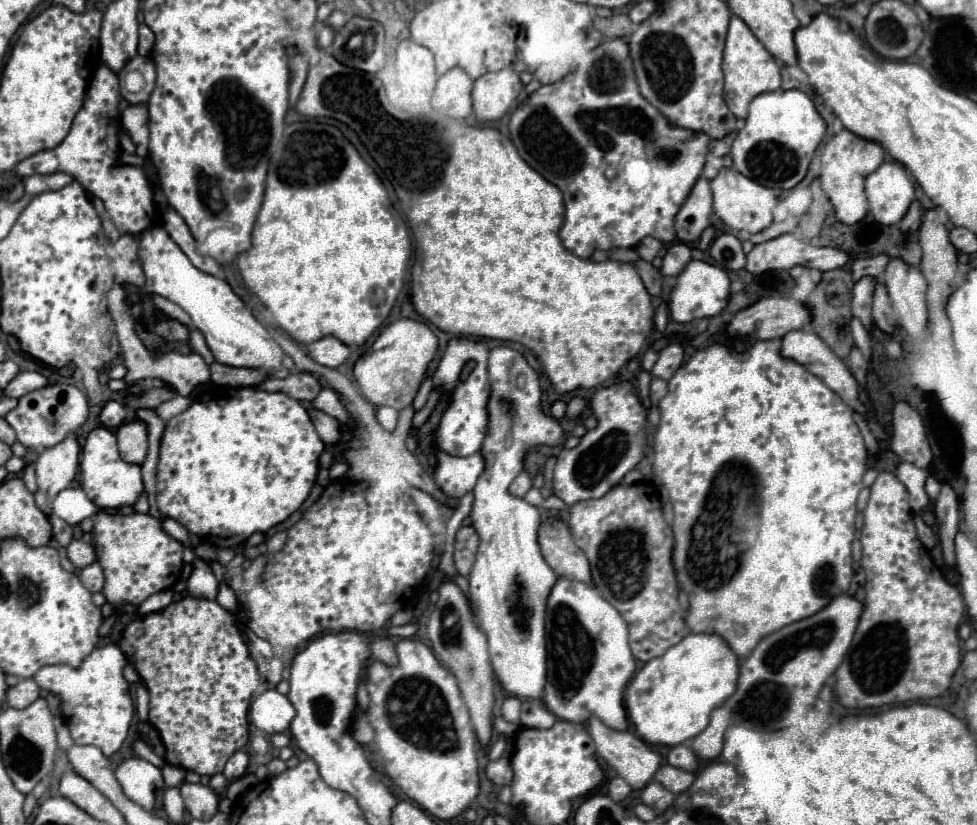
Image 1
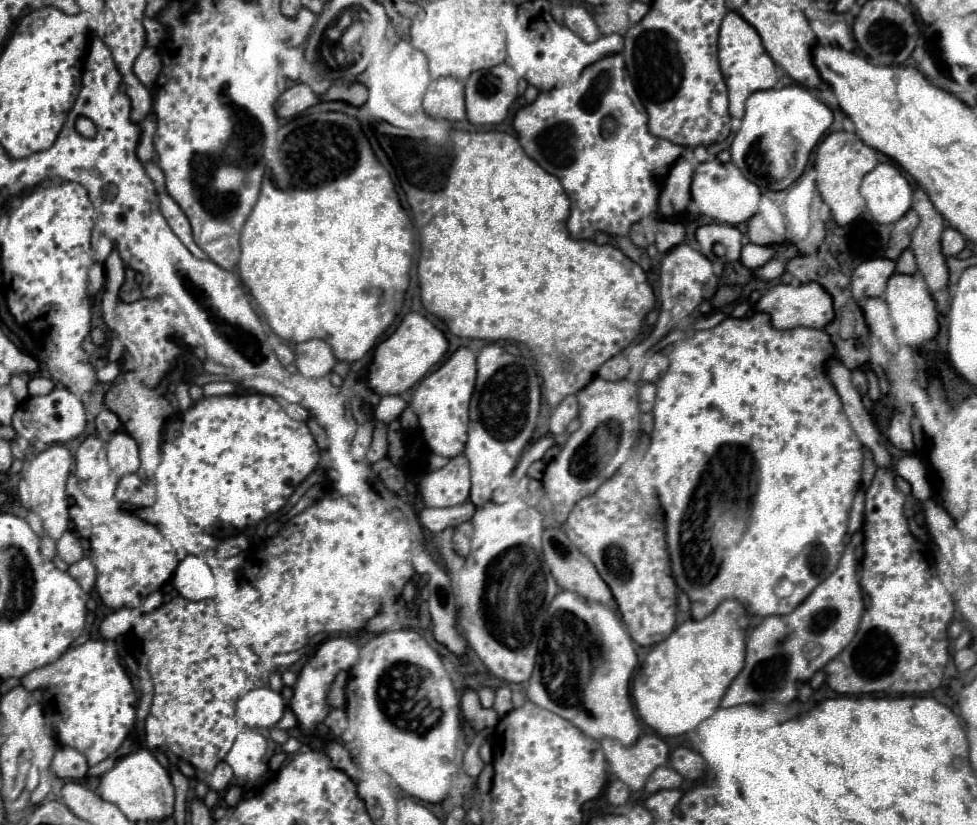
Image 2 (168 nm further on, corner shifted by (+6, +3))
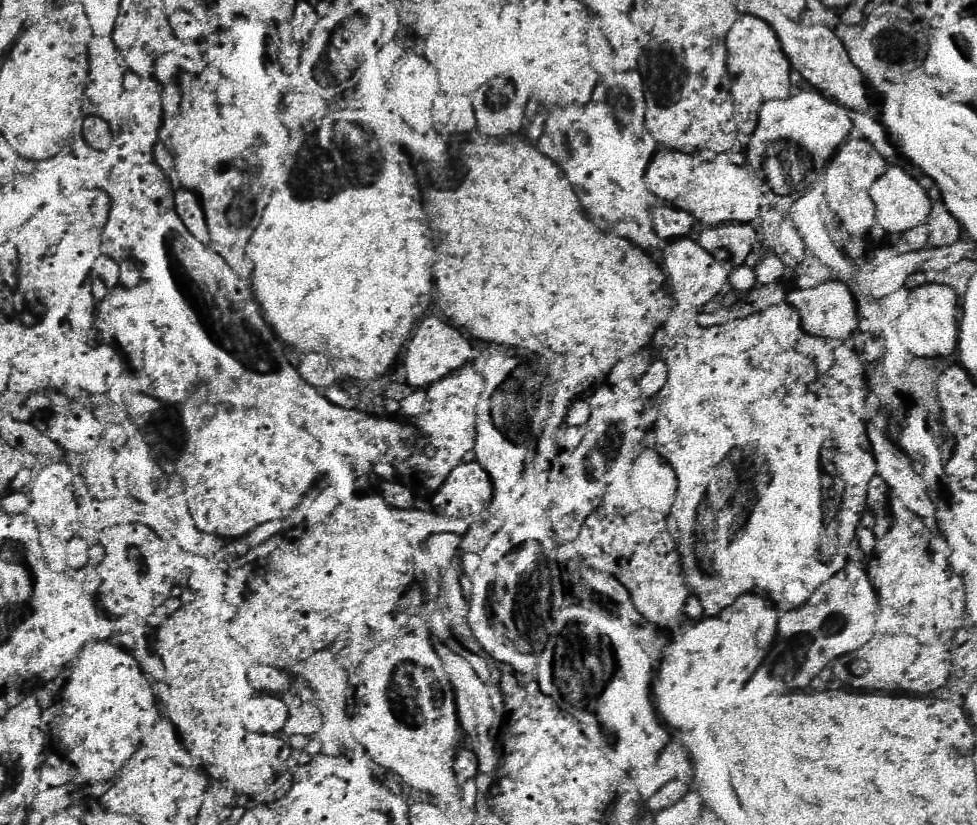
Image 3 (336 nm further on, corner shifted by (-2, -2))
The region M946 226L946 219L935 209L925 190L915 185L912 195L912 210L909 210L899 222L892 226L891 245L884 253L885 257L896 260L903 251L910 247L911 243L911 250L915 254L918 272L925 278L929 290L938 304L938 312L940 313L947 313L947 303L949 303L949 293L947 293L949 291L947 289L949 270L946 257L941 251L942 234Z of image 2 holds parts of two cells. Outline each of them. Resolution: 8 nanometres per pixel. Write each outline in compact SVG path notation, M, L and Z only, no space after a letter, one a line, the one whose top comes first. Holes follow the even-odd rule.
M915 185L912 195L912 211L915 211L919 217L919 224L917 224L917 228L914 229L911 237L911 250L915 254L918 272L925 278L929 290L933 294L933 298L938 304L938 312L947 313L947 303L949 303L947 279L949 279L949 270L946 257L941 251L942 234L947 226L946 219L935 209L925 190L918 185Z
M909 210L899 222L892 226L891 245L886 249L884 256L896 260L911 243L912 233L919 224L919 217L915 211Z

